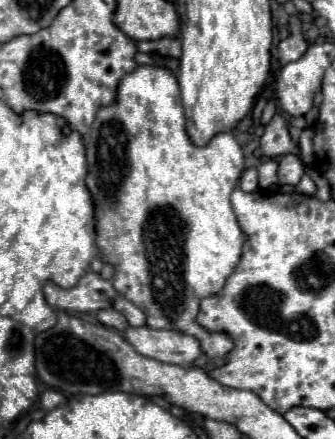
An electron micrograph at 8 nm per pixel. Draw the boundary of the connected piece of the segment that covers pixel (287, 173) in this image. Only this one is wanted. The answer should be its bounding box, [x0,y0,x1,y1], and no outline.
[279,153,305,185]

